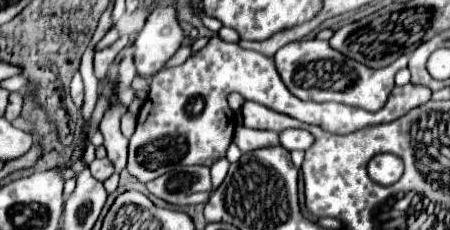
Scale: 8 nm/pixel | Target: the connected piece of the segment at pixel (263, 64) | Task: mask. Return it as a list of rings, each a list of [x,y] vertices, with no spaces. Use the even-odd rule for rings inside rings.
[[[213,36],[207,46],[193,54],[185,64],[161,70],[153,76],[149,98],[139,110],[137,128],[129,140],[129,174],[145,184],[171,172],[175,166],[213,166],[219,158],[225,158],[235,130],[235,116],[227,104],[229,92],[239,92],[245,100],[261,102],[275,112],[289,114],[305,124],[321,126],[333,134],[349,134],[367,126],[393,122],[431,98],[431,92],[423,86],[405,84],[393,88],[387,104],[379,112],[367,112],[339,102],[301,102],[281,82],[273,58]]]

